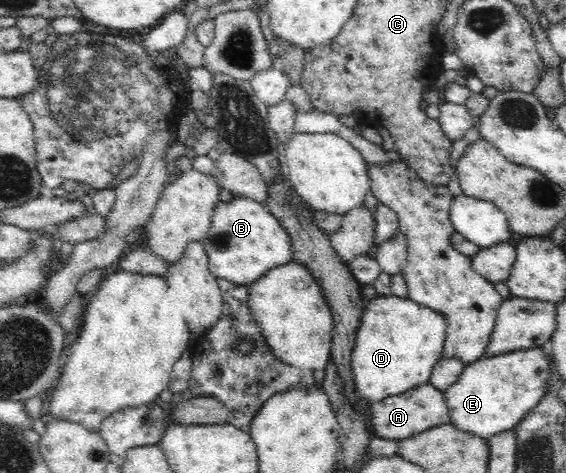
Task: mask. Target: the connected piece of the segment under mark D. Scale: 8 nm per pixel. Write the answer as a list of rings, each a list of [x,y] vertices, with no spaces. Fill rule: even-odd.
[[[396,294],[374,296],[363,299],[364,312],[357,327],[355,344],[351,353],[351,370],[357,393],[366,404],[384,401],[386,397],[394,397],[410,391],[419,385],[429,383],[434,364],[441,358],[446,335],[446,322],[442,314],[408,298]]]

